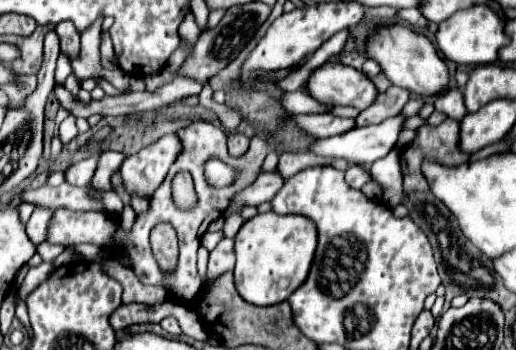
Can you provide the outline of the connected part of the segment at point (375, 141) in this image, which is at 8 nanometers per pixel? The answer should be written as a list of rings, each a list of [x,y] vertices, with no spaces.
[[[393,116],[381,124],[353,128],[333,138],[317,138],[309,144],[309,152],[323,158],[345,158],[357,164],[373,164],[395,146],[401,128],[403,118]]]

